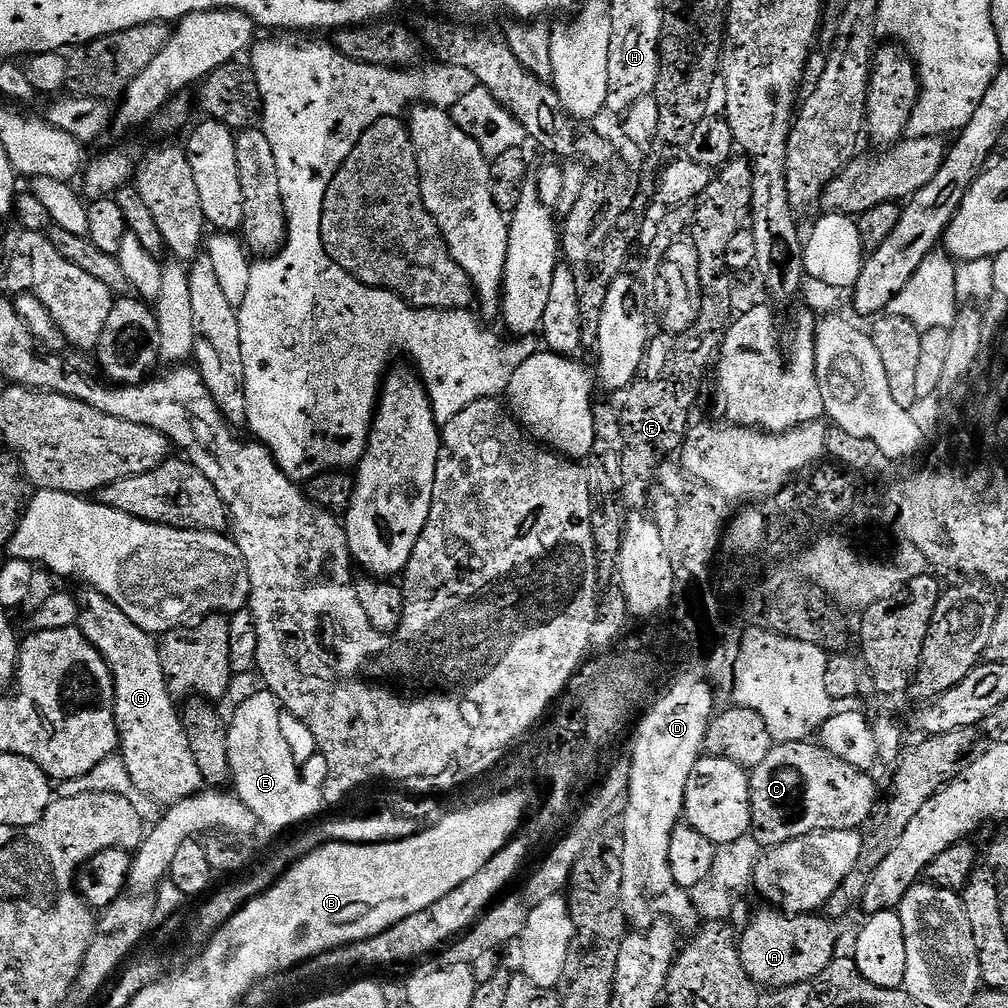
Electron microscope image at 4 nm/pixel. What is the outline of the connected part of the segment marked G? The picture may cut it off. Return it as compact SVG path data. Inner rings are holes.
M88 590L85 593L85 596L81 595L78 600L78 627L84 633L84 637L100 651L112 671L112 681L116 687L116 729L120 735L119 751L122 753L126 770L129 771L129 777L137 793L150 797L160 806L178 805L201 791L205 787L205 780L199 773L193 751L190 750L190 742L187 741L184 721L178 711L177 701L168 692L168 680L162 670L157 641L149 633L134 626L134 622L130 622L130 618L126 618L126 614L122 614L122 610L118 610L118 606L114 606L114 602L110 602L101 592Z

